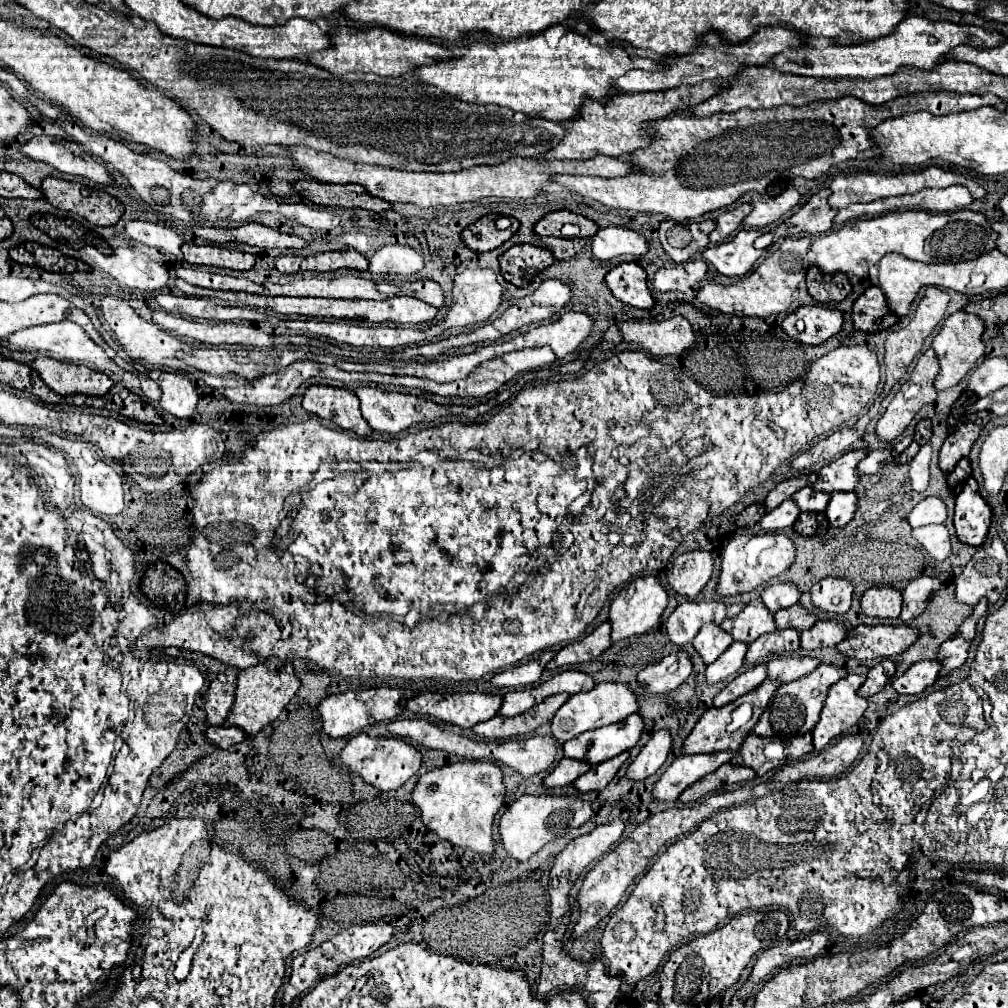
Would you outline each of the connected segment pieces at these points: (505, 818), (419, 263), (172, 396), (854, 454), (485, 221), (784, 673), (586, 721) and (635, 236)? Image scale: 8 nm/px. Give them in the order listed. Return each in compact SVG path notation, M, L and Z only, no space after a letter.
M520 796L514 804L506 808L500 818L500 842L506 852L518 862L526 862L532 854L536 854L550 840L564 836L568 830L582 826L592 816L592 806L582 796Z
M384 246L370 256L372 274L392 274L392 276L410 276L424 268L424 260L410 246Z
M148 372L162 388L160 406L176 418L190 418L194 414L198 392L194 384L180 372Z
M866 448L852 450L844 456L840 456L836 462L822 466L818 472L818 480L814 482L814 490L820 490L820 492L838 492L838 490L850 492L850 490L854 490L860 482L856 466L862 458L866 458L866 454L868 454Z
M488 214L484 218L480 218L478 222L470 224L464 232L462 232L462 240L466 242L466 246L470 250L476 252L488 252L488 250L496 250L498 246L502 246L506 240L510 240L516 232L518 232L518 220L512 218L512 226L508 230L498 230L496 228L496 216Z
M778 656L768 660L768 678L776 678L782 684L798 680L818 668L822 662L810 656Z
M602 682L596 684L594 690L590 692L580 692L576 696L572 696L554 716L552 720L552 734L554 738L564 744L570 738L576 738L578 734L586 732L586 730L596 730L600 726L608 726L614 722L622 722L626 720L626 716L630 716L632 712L638 712L638 698L636 694L630 690L628 684L622 682Z
M610 226L600 228L598 234L592 238L592 252L598 260L612 260L620 254L640 256L648 252L646 238L634 230Z

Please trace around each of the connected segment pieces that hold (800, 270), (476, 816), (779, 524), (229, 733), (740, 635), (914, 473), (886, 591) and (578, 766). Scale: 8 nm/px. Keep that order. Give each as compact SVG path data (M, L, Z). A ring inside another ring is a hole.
M786 238L770 258L766 258L756 270L746 274L740 282L730 286L718 282L704 284L702 290L698 290L698 300L714 310L720 310L724 314L734 314L734 316L768 318L770 314L786 314L792 304L792 294L806 278L810 266L808 264L810 244L812 244L810 238Z
M460 760L420 776L412 798L414 804L422 810L424 824L442 840L448 840L454 846L470 848L478 854L492 854L492 824L494 816L504 804L504 794L506 788L500 766L484 760Z
M786 500L786 502L782 502L776 510L768 512L768 514L762 518L760 526L762 526L762 530L766 530L766 532L778 532L778 530L784 530L784 528L792 526L792 524L796 522L798 514L800 514L798 504L796 504L794 500Z
M210 726L208 732L206 732L206 738L208 738L212 744L220 746L220 748L228 748L228 746L232 746L232 744L244 742L248 736L242 734L240 730L236 730L234 726L226 726L226 728L224 728L224 726Z
M760 598L750 600L748 606L734 618L726 618L720 624L734 640L740 642L754 642L758 636L774 632L776 630L776 622L774 622L774 614L764 606L764 602Z
M924 444L920 448L920 452L910 462L910 478L912 478L912 488L916 492L926 490L926 486L928 486L928 480L930 480L930 460L932 460L932 446Z
M892 586L868 588L860 600L862 612L874 618L898 618L902 612L902 592Z
M562 758L558 762L558 766L544 780L544 786L546 788L562 788L566 784L572 784L576 778L580 778L588 770L590 770L590 762L586 762L586 760Z

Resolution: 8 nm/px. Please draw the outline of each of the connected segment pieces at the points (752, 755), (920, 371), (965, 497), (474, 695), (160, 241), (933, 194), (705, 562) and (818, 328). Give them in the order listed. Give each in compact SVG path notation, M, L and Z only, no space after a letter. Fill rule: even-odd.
M750 734L742 748L736 752L736 756L732 758L734 764L744 764L744 766L750 766L758 776L764 776L770 768L776 766L776 762L768 760L764 756L764 746L770 742L770 738L760 738L756 734ZM762 770L762 772L760 772Z
M930 348L920 356L912 376L900 386L900 390L888 404L886 412L878 420L876 434L880 436L880 440L884 442L896 440L900 434L904 434L916 412L922 406L932 404L936 400L934 378L938 376L938 372L940 364L936 360L934 350Z
M970 476L956 496L954 526L960 542L980 546L986 540L990 522L992 522L992 508L980 496L978 482Z
M424 692L416 698L404 700L402 706L422 714L434 716L436 720L456 724L460 728L472 728L478 722L490 720L498 714L502 706L502 694L486 694L486 692L466 692L466 694L436 694Z
M132 220L132 222L126 222L126 234L136 242L142 242L146 246L156 246L168 254L182 258L180 246L184 244L184 240L174 230L170 230L166 226Z
M948 186L948 188L928 188L920 190L916 194L904 194L896 198L882 198L876 202L868 204L852 204L848 208L842 208L838 216L834 218L834 224L840 226L846 220L856 220L856 218L868 218L868 216L882 216L886 212L896 212L896 210L926 210L926 212L950 212L956 208L964 208L972 202L974 198L970 196L968 188L964 186Z
M692 550L676 558L668 572L668 584L682 596L694 598L712 578L714 556L706 550Z
M802 306L784 318L782 328L790 338L802 344L816 346L826 342L830 336L838 334L842 324L844 324L844 316L840 310L832 310L826 306ZM796 320L804 320L806 324L806 330L802 334L796 330Z

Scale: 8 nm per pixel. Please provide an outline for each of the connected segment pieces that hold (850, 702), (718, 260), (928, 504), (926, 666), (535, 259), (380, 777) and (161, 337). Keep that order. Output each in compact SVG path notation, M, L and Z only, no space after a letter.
M850 674L830 686L826 704L822 708L820 722L814 728L814 748L822 750L834 738L842 736L848 728L852 728L862 714L866 712L866 698L858 694L858 688L864 684L864 676Z
M740 230L732 242L708 246L702 256L724 276L744 276L762 256L762 252L754 248L754 240L760 234L758 230Z
M936 496L924 498L914 506L908 520L912 528L926 526L926 524L942 524L946 520L946 504Z
M936 660L916 662L900 678L896 678L892 682L892 686L894 686L894 690L898 694L920 694L920 692L924 692L928 686L932 686L936 682L940 668L942 666Z
M520 244L520 246L512 246L506 254L502 254L500 272L506 282L522 288L528 282L520 278L520 270L526 270L530 278L534 278L534 274L552 266L552 262L554 262L554 256L550 250L538 248L532 244Z
M364 732L356 734L348 740L340 758L352 772L358 772L368 784L376 786L382 792L400 788L410 776L414 776L418 772L418 768L422 764L422 752L416 746L406 744L400 738L372 738Z
M104 296L104 298L100 298L100 308L104 312L104 324L114 334L114 338L118 340L118 344L134 360L142 360L142 362L146 362L150 366L166 366L172 358L178 358L180 352L184 352L184 354L192 352L190 344L186 344L180 338L168 334L166 330L160 330L154 322L148 322L148 320L140 318L124 300L120 300L116 296Z

